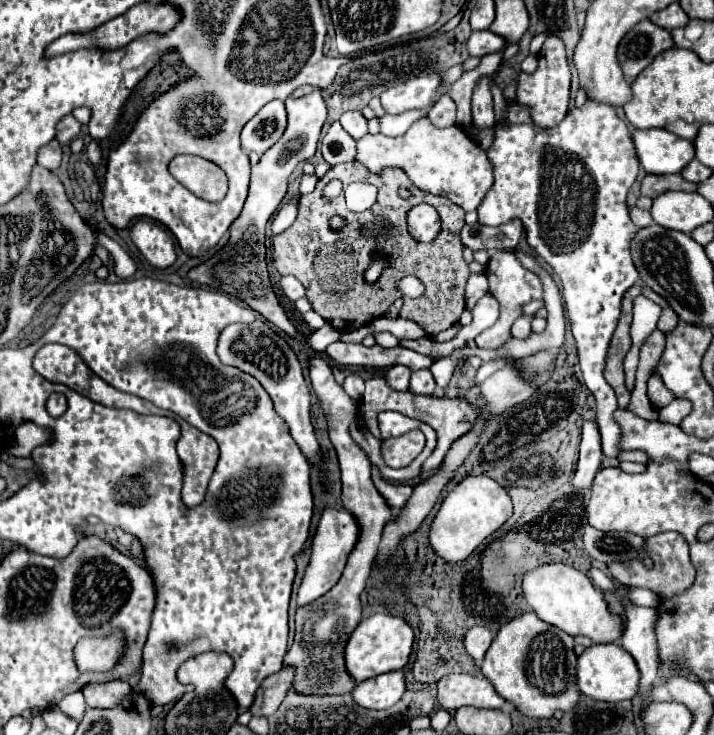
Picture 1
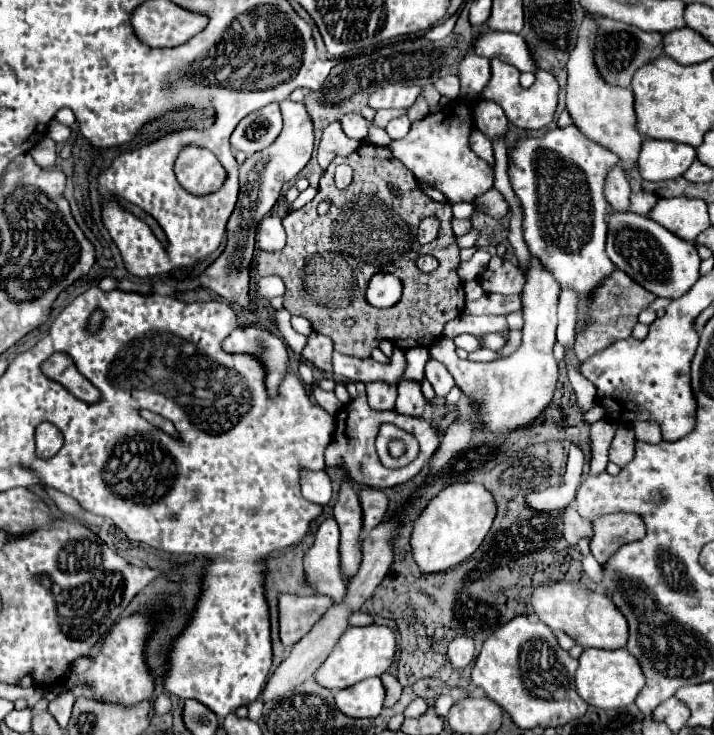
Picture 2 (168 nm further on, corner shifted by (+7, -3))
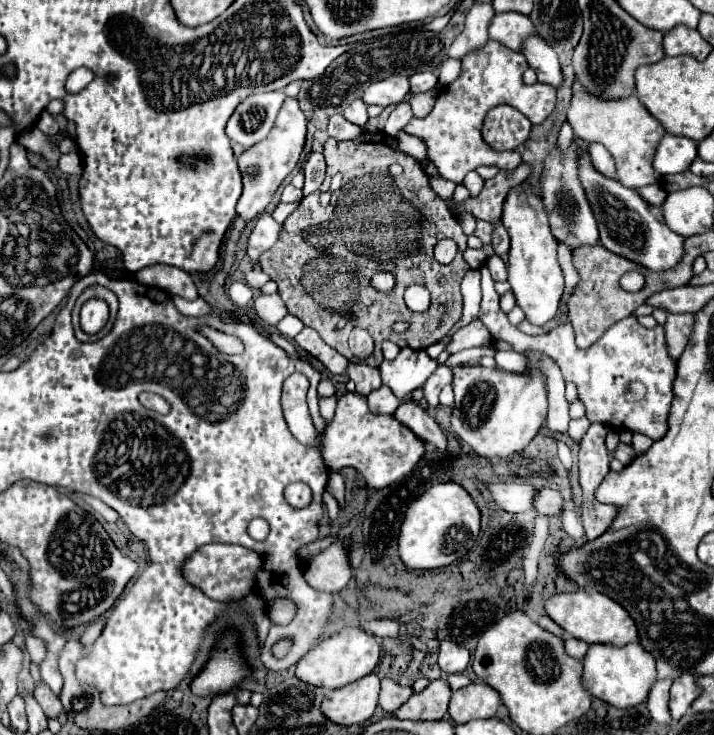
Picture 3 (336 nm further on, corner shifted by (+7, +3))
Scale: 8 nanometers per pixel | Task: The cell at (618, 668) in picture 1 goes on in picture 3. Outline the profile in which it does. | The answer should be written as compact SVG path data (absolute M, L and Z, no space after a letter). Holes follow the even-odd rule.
M629 643L625 647L613 645L591 645L583 659L583 687L597 699L617 707L627 709L643 703L657 679L655 659L651 653L643 651L639 643Z

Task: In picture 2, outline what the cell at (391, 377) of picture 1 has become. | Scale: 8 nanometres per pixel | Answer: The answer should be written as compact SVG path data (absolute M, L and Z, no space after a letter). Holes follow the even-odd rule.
M385 381L367 383L367 399L373 409L395 409L397 385L391 385Z

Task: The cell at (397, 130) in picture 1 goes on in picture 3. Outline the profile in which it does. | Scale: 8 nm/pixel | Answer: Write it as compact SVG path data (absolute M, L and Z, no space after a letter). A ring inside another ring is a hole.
M399 103L399 105L391 111L391 115L389 115L389 119L387 119L385 133L391 135L391 137L395 137L395 135L411 121L411 117L413 117L411 105L409 105L409 103Z

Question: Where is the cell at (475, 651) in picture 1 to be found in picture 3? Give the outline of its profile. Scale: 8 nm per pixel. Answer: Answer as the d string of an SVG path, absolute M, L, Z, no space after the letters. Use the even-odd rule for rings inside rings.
M443 641L441 647L439 647L437 663L439 663L441 671L447 673L447 675L465 671L467 665L469 665L469 659L471 659L471 653L463 645L459 645L459 643Z

